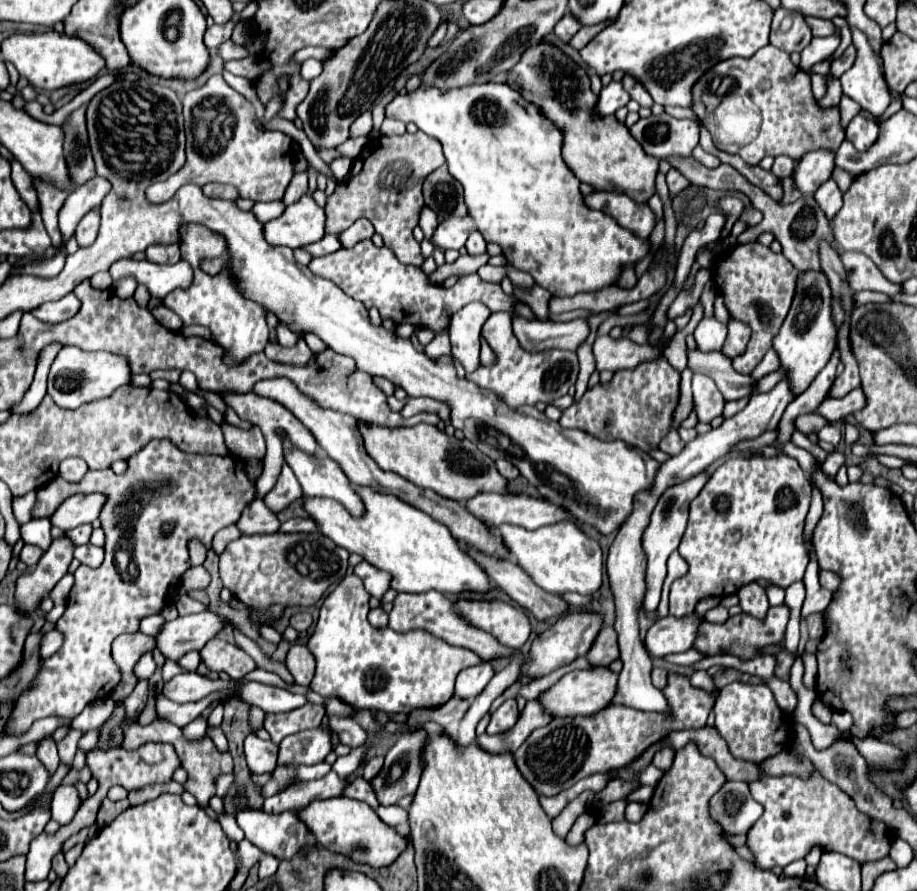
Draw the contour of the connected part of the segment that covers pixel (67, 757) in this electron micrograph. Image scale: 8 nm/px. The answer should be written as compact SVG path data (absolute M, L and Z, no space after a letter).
M70 731L60 743L58 743L58 755L62 759L64 765L72 767L72 761L74 761L74 755L76 755L76 743L78 739L82 737L80 731Z

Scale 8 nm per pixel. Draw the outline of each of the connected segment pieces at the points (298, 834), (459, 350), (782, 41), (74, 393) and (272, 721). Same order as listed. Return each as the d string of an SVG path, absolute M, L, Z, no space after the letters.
M242 795L236 799L236 805L238 805L236 821L238 821L240 829L244 831L246 839L248 839L252 845L260 847L260 851L264 851L266 855L274 855L276 859L284 861L284 859L296 857L298 851L300 851L302 847L306 847L310 831L308 831L306 823L300 823L300 817L298 817L294 811L284 811L284 813L274 815L274 813L264 813L264 811L260 811L260 809L248 809L248 807L246 807L246 799L244 799Z
M468 303L450 323L452 355L464 365L466 373L474 373L480 367L480 329L490 309L484 303Z
M784 7L774 11L770 43L782 51L802 51L812 39L810 27L804 21L802 13L792 13Z
M64 347L58 353L58 359L54 359L48 375L48 395L58 403L58 407L64 409L76 409L84 403L90 403L94 399L102 399L112 395L120 385L130 383L130 367L124 357L112 355L112 353L88 353L78 347Z
M320 703L318 711L316 705L307 704L288 713L266 713L264 719L264 729L270 733L274 743L280 743L284 737L304 731L304 729L316 729L320 727L324 715L326 715L326 705Z

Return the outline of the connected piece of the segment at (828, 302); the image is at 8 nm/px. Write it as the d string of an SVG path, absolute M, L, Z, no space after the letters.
M822 269L804 271L796 279L796 295L792 299L790 313L774 339L774 349L780 355L782 367L788 369L788 381L796 395L808 389L814 377L826 367L832 353L838 347L836 321L832 317L832 291L828 277Z

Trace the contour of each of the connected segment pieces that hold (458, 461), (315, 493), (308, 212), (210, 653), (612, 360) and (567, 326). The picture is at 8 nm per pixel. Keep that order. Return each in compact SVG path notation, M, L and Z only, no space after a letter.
M358 423L358 427L364 437L368 455L384 471L394 471L422 489L432 489L438 495L460 503L480 493L508 493L508 479L504 479L500 471L496 471L496 465L492 459L488 459L488 455L476 451L476 447L472 447L472 443L468 443L466 439L460 441L456 437L448 437L436 425L418 423L414 427L388 429Z
M284 439L284 459L292 467L304 495L308 495L308 497L330 497L330 499L336 499L338 503L342 503L348 509L348 513L352 513L352 517L364 515L362 513L364 501L360 501L360 495L356 495L350 479L344 475L344 471L340 471L340 465L336 461L332 461L330 457L308 455L308 453L300 451L298 447L294 447L288 439Z
M310 195L288 205L284 213L264 223L264 239L270 245L286 245L298 249L324 237L324 209Z
M210 639L202 649L200 657L212 671L226 671L230 677L240 679L246 677L250 671L254 671L258 665L252 657L248 657L242 649L222 641L222 639Z
M610 335L596 337L592 345L592 353L596 359L598 371L618 371L618 369L634 369L638 363L654 359L660 351L652 349L650 345L638 345L628 337L612 339Z
M512 317L514 335L526 351L548 351L566 349L576 351L578 345L590 335L586 319L574 319L568 323L552 321L528 321L524 317Z

